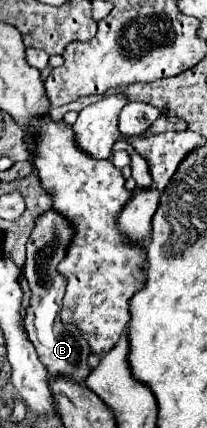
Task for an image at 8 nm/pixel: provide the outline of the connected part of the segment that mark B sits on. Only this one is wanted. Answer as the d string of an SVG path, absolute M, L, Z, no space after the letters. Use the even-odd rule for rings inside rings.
M48 209L34 219L34 229L32 229L28 243L26 243L26 265L24 265L24 275L26 275L26 279L30 283L30 291L32 291L30 311L26 313L26 329L28 329L28 337L30 337L32 345L36 347L38 359L44 363L44 367L48 369L48 373L52 377L66 377L66 379L72 379L74 383L84 383L88 379L88 375L92 373L92 369L88 365L90 345L82 337L82 333L78 331L78 327L74 323L62 323L62 319L58 317L60 309L62 309L62 295L66 289L66 279L60 275L60 271L56 267L66 257L66 251L68 251L72 239L74 239L74 225L60 211Z

